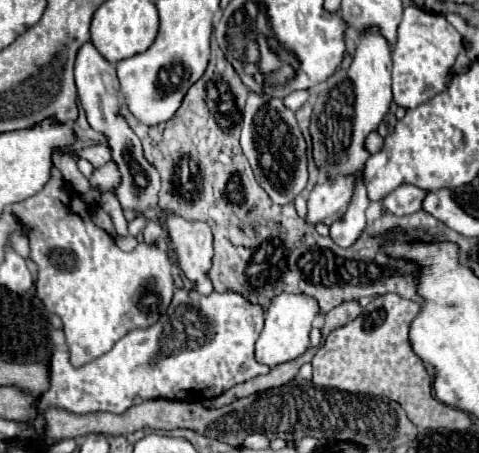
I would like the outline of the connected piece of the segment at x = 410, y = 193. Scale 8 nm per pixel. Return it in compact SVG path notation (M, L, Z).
M401 185L395 191L391 191L381 201L381 205L387 213L393 213L397 217L417 213L421 209L421 189L413 185Z

